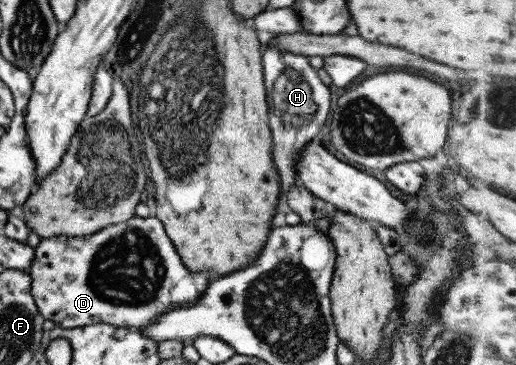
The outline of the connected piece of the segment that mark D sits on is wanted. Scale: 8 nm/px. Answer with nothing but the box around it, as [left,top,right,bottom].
[26,215,209,330]

